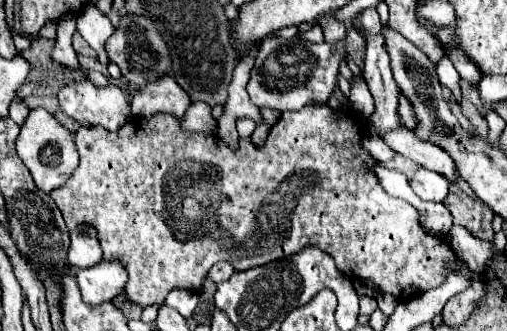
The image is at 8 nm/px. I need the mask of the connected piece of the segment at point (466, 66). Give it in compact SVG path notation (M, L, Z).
M455 43L451 47L449 45L441 45L441 49L451 59L451 63L455 65L455 69L457 69L461 79L467 79L467 81L471 81L475 85L481 81L481 71L469 61L469 57L465 57L465 53L461 53L461 49L457 49Z

